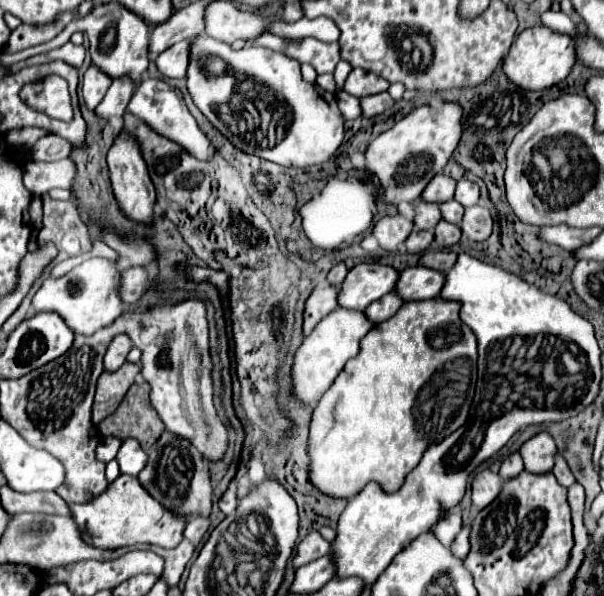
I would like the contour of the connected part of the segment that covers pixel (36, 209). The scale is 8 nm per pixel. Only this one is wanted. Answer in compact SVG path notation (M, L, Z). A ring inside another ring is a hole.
M38 196L32 198L32 204L30 204L30 216L32 216L32 224L36 228L42 226L42 200Z

